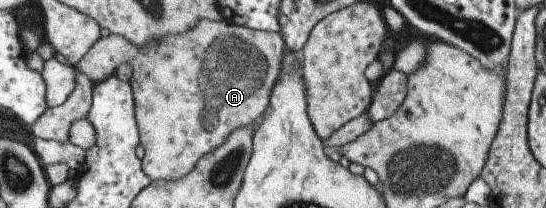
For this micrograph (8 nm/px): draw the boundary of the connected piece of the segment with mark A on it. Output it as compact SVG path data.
M199 19L191 30L153 39L151 44L144 47L111 33L95 42L75 68L97 84L115 74L122 64L130 65L132 75L129 84L134 94L140 144L144 148L143 170L153 181L177 180L191 172L203 155L220 147L230 132L259 123L270 104L273 87L280 78L284 54L284 37L281 33L253 30L225 19Z

